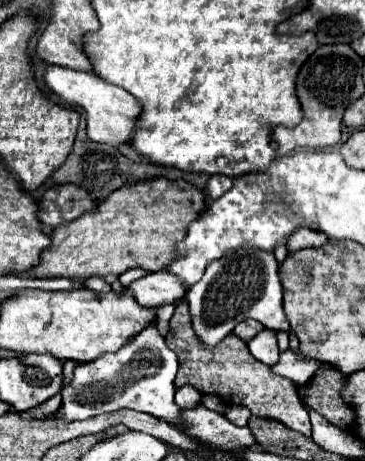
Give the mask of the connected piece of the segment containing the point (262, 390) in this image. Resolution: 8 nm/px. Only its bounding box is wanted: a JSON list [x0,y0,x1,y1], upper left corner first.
[167,300,311,438]

